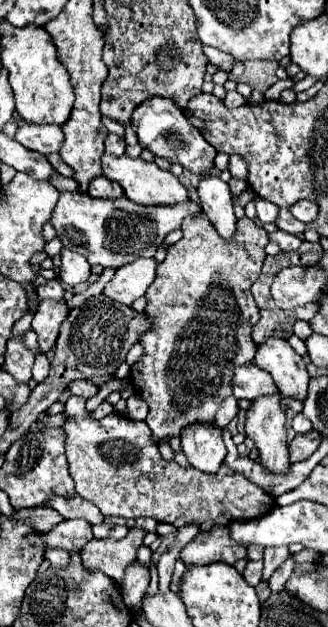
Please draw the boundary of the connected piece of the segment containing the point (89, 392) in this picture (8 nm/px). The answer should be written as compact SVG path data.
M76 380L70 384L70 392L76 396L82 396L82 398L92 398L98 394L98 386L90 380Z

